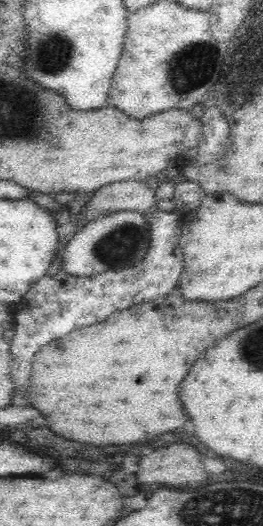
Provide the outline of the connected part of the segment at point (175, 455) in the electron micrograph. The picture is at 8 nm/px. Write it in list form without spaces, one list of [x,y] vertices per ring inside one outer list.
[[[176,443],[156,449],[148,457],[142,457],[136,477],[144,485],[166,483],[170,487],[182,487],[188,483],[204,481],[208,473],[204,471],[200,463],[200,453],[194,447],[186,443]]]

